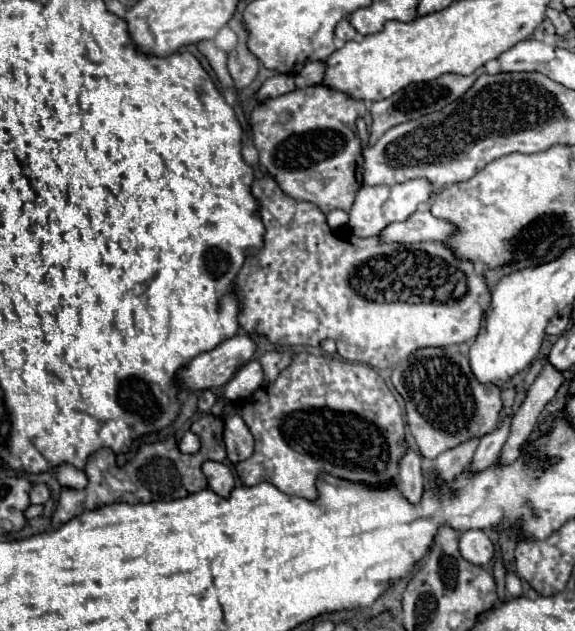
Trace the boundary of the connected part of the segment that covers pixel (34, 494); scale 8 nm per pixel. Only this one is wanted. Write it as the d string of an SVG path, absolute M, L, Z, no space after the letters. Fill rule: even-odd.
M36 485L30 491L30 503L32 505L44 505L50 499L50 491L46 485Z

